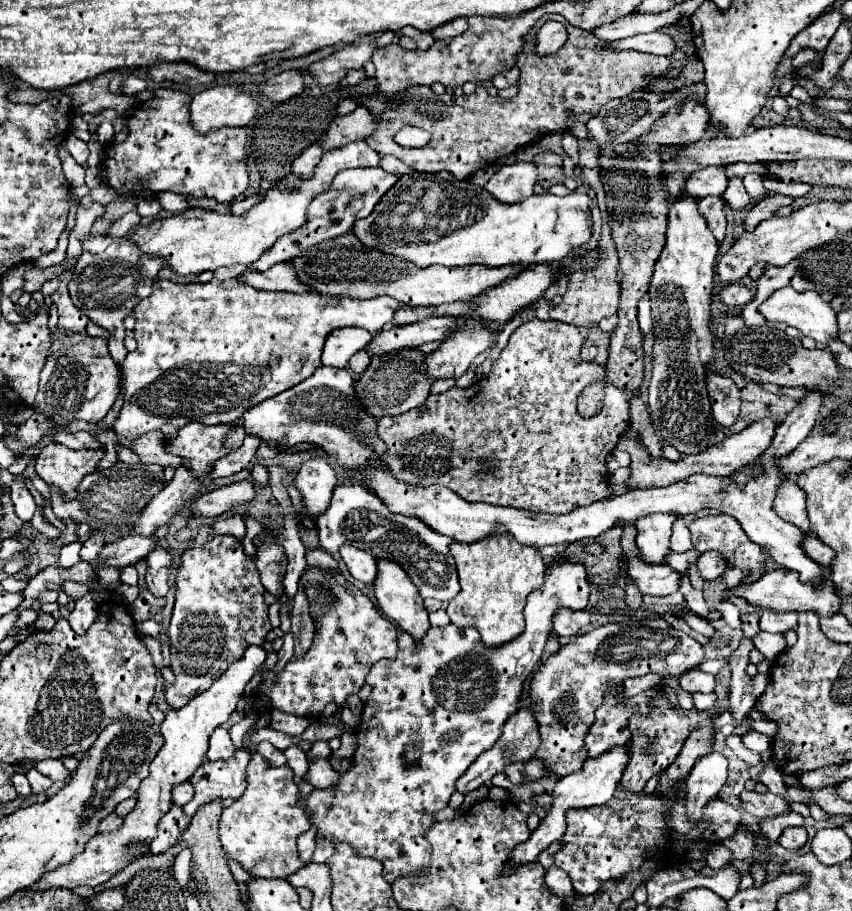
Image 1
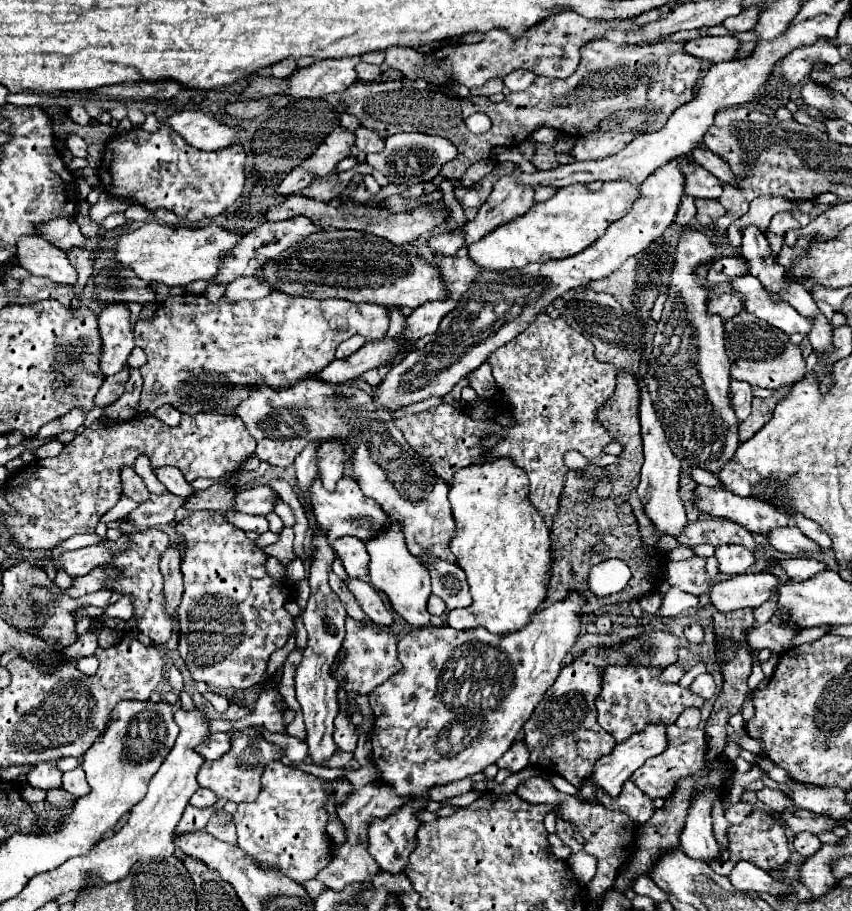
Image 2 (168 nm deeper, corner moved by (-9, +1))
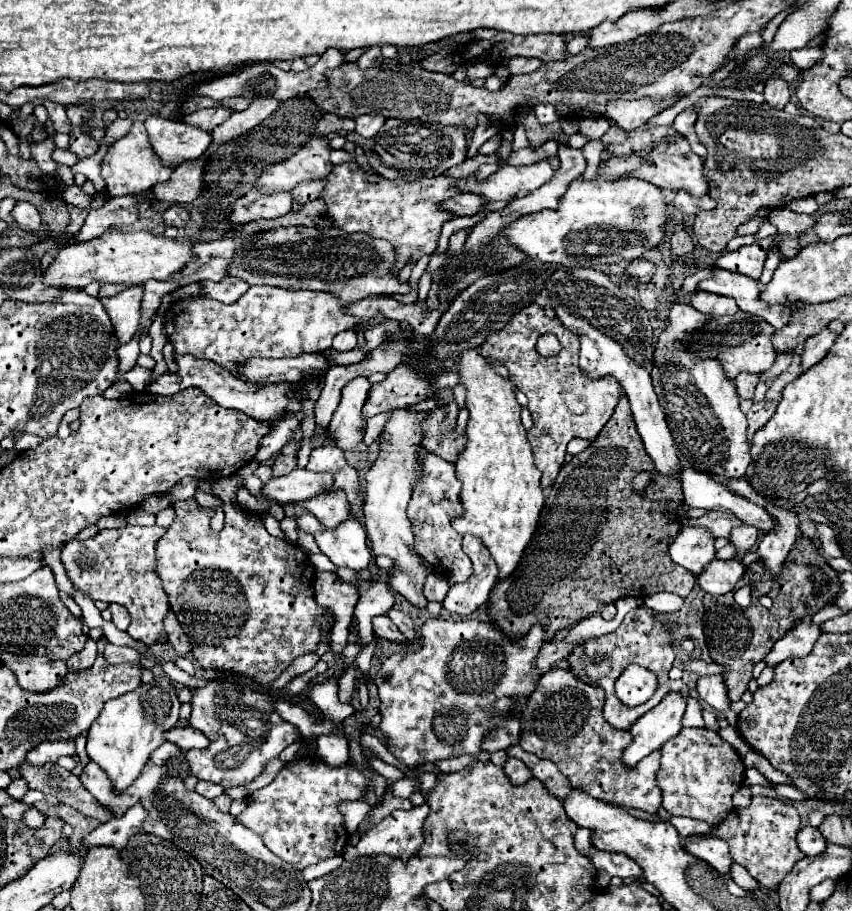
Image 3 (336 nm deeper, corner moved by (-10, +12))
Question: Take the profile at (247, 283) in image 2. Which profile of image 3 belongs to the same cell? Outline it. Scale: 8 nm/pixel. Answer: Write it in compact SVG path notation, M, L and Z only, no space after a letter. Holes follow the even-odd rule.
M231 275L223 277L223 281L219 281L219 283L211 283L211 281L205 283L203 281L201 285L203 285L203 295L217 299L221 303L235 303L249 289L249 285L245 281L231 277Z

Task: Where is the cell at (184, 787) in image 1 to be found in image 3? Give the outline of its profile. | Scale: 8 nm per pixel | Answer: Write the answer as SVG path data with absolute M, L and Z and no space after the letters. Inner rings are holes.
M199 781L197 787L195 787L195 791L197 791L199 795L207 797L207 799L215 799L215 797L221 795L225 789L219 787L219 785L215 785L215 783L211 783L211 781Z

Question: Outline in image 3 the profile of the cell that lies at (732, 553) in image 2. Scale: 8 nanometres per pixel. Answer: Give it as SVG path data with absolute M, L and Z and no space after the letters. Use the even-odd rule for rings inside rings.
M741 525L741 527L735 527L731 531L731 537L729 537L729 543L735 545L737 549L737 555L745 555L747 551L751 551L755 547L755 543L759 541L759 531L751 525Z

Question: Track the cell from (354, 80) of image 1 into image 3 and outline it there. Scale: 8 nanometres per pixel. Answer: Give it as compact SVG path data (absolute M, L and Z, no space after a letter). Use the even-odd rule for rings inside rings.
M369 47L369 51L363 53L363 55L357 59L357 65L359 65L361 69L369 69L369 67L381 65L381 61L383 61L381 47Z

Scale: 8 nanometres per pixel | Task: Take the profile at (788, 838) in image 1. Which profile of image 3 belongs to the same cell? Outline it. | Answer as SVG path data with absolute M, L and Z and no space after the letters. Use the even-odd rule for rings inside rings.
M807 825L797 833L797 845L805 855L811 857L811 855L823 853L823 849L827 847L827 841L823 839L823 835L815 827Z

